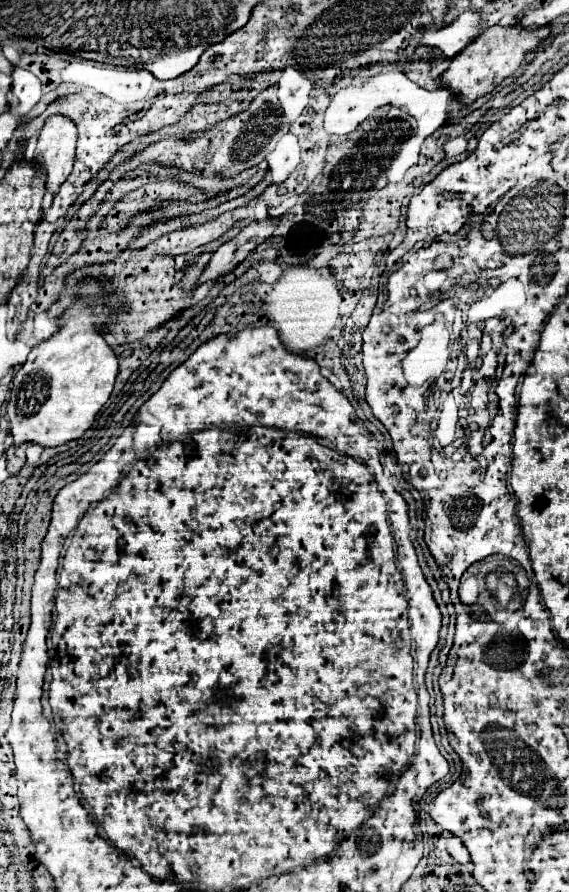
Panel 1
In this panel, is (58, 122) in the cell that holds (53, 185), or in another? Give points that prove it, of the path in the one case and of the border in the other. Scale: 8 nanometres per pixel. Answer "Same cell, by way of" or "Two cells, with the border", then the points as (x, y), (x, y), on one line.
Same cell, by way of (52, 162)

